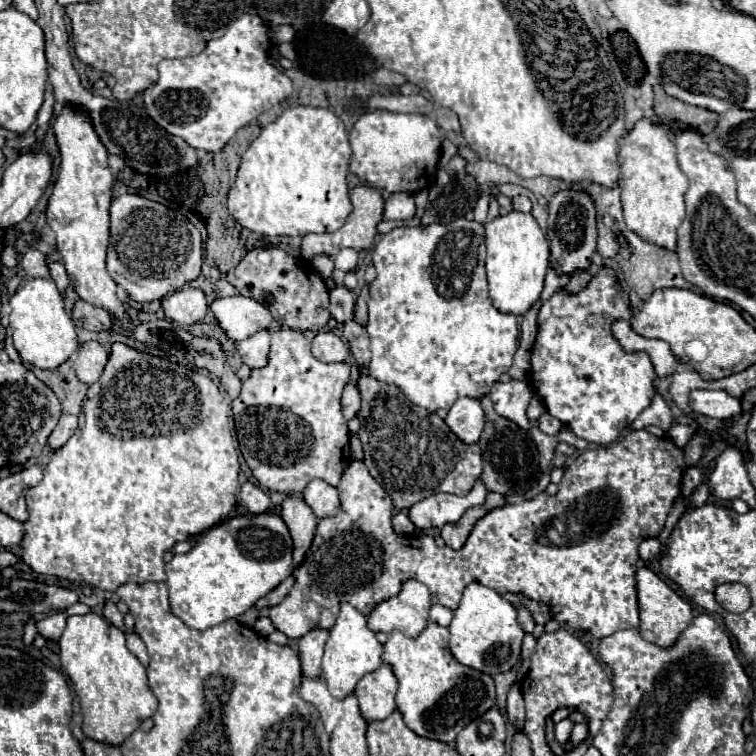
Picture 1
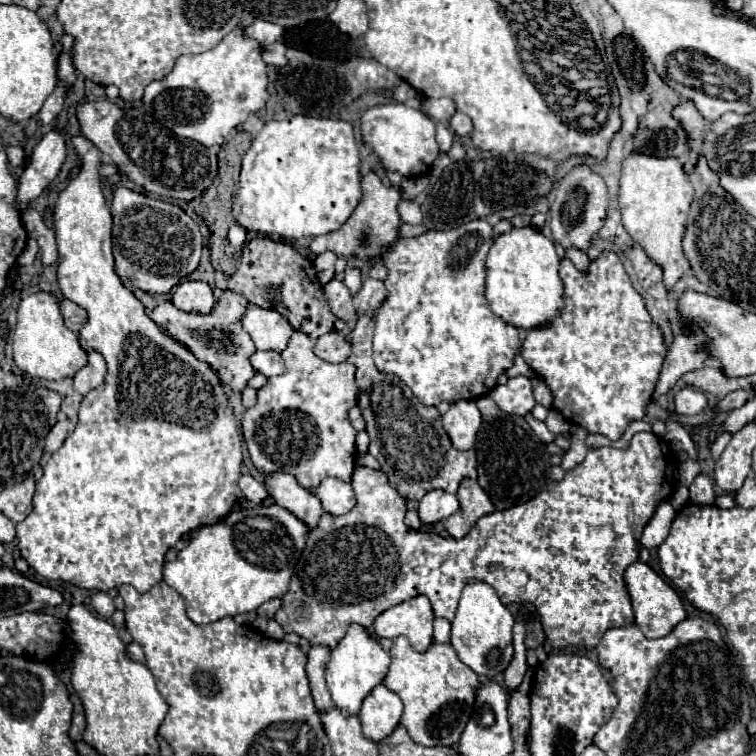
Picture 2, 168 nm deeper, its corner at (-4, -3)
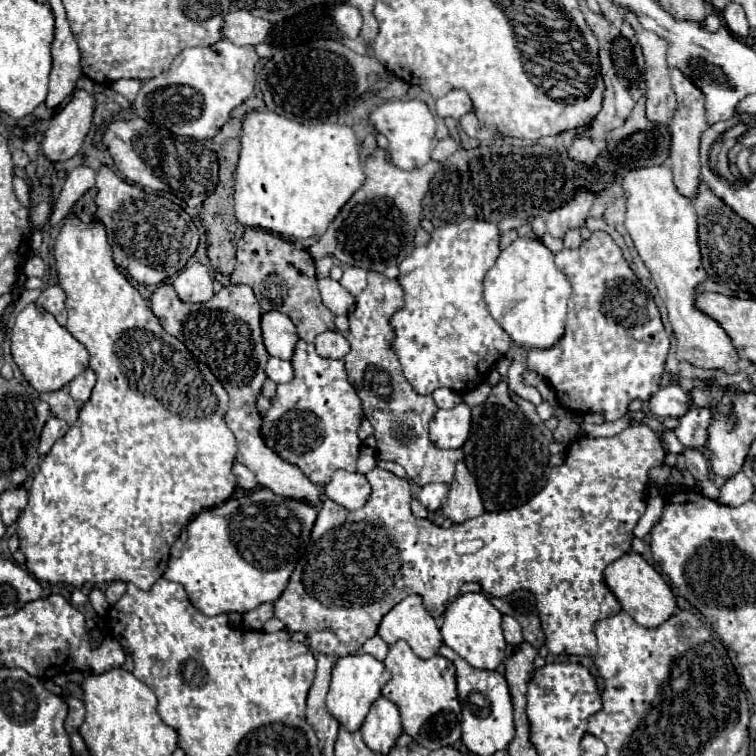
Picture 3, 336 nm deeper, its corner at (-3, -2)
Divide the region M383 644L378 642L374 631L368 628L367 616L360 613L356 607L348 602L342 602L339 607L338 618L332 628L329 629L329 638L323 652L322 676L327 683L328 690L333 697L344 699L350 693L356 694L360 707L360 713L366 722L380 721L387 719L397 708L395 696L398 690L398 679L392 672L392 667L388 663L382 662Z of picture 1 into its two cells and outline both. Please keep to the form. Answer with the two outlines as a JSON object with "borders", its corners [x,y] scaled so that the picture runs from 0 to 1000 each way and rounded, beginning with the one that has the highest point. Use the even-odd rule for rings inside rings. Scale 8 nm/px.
{"borders":[[[[452,796],[447,817],[435,832],[435,844],[427,862],[426,894],[440,922],[455,925],[467,917],[481,893],[492,890],[505,878],[507,852],[500,849],[495,835],[487,831],[485,815],[460,796]]],[[[513,877],[503,878],[492,890],[481,893],[467,917],[474,923],[476,943],[484,955],[512,951],[525,937],[522,921],[526,898]]]]}

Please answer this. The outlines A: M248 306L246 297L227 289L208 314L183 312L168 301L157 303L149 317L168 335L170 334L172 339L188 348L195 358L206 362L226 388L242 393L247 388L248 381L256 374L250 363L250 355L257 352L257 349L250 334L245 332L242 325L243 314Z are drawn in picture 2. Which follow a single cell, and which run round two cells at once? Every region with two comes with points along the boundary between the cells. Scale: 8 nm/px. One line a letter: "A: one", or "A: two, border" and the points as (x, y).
A: one

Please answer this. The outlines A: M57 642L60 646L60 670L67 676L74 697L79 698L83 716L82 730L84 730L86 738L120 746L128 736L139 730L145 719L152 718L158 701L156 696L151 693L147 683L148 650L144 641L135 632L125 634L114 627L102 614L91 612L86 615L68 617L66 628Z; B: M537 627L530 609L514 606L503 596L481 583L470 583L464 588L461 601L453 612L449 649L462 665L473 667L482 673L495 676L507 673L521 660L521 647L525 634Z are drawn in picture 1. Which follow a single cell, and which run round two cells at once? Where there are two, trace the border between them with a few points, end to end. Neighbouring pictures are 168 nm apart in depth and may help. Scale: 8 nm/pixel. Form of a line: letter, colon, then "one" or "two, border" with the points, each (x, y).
A: two, border (125, 634), (125, 646), (145, 668)
B: two, border (517, 606), (517, 622), (525, 633)

